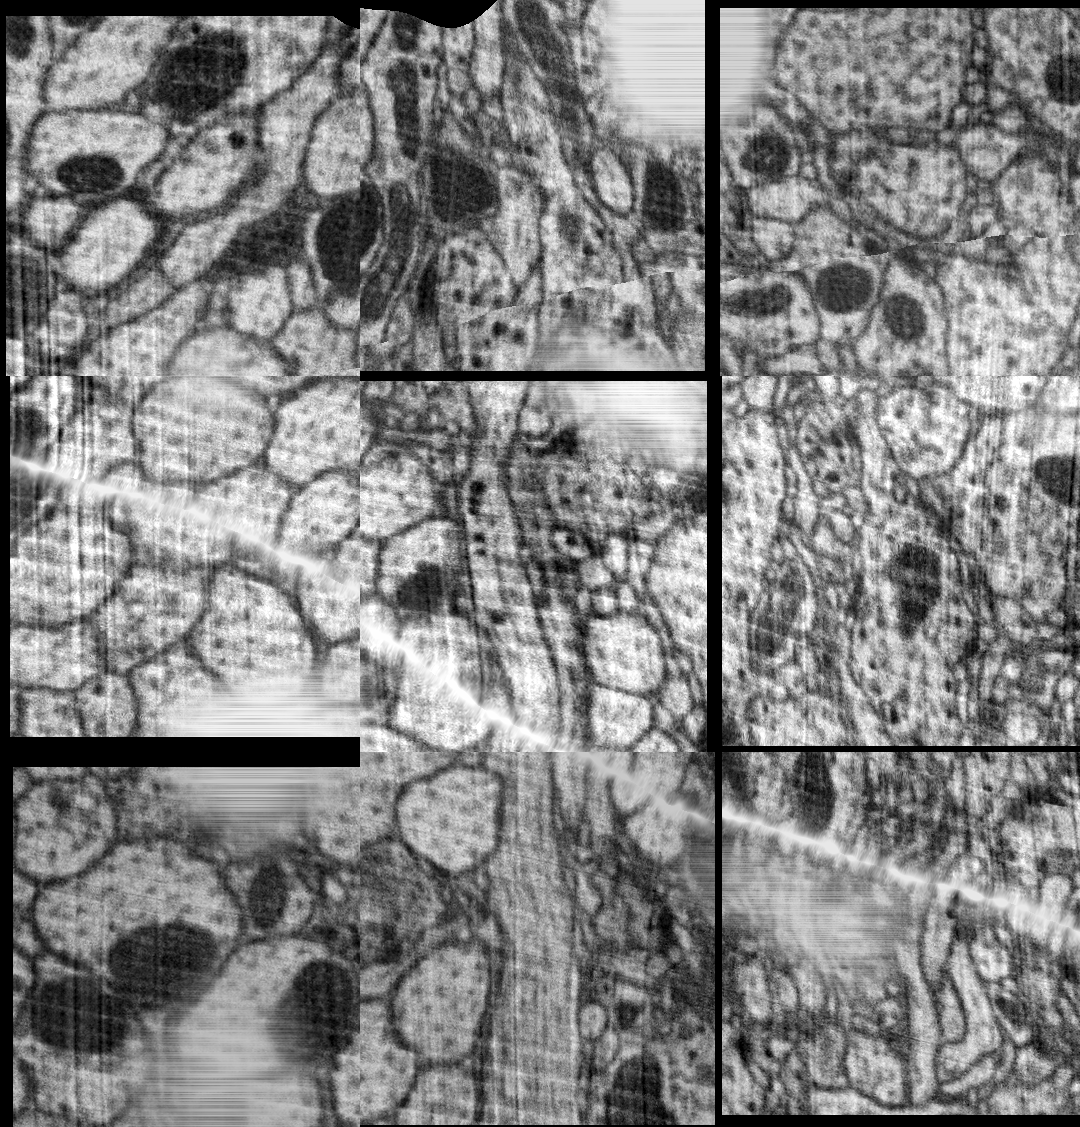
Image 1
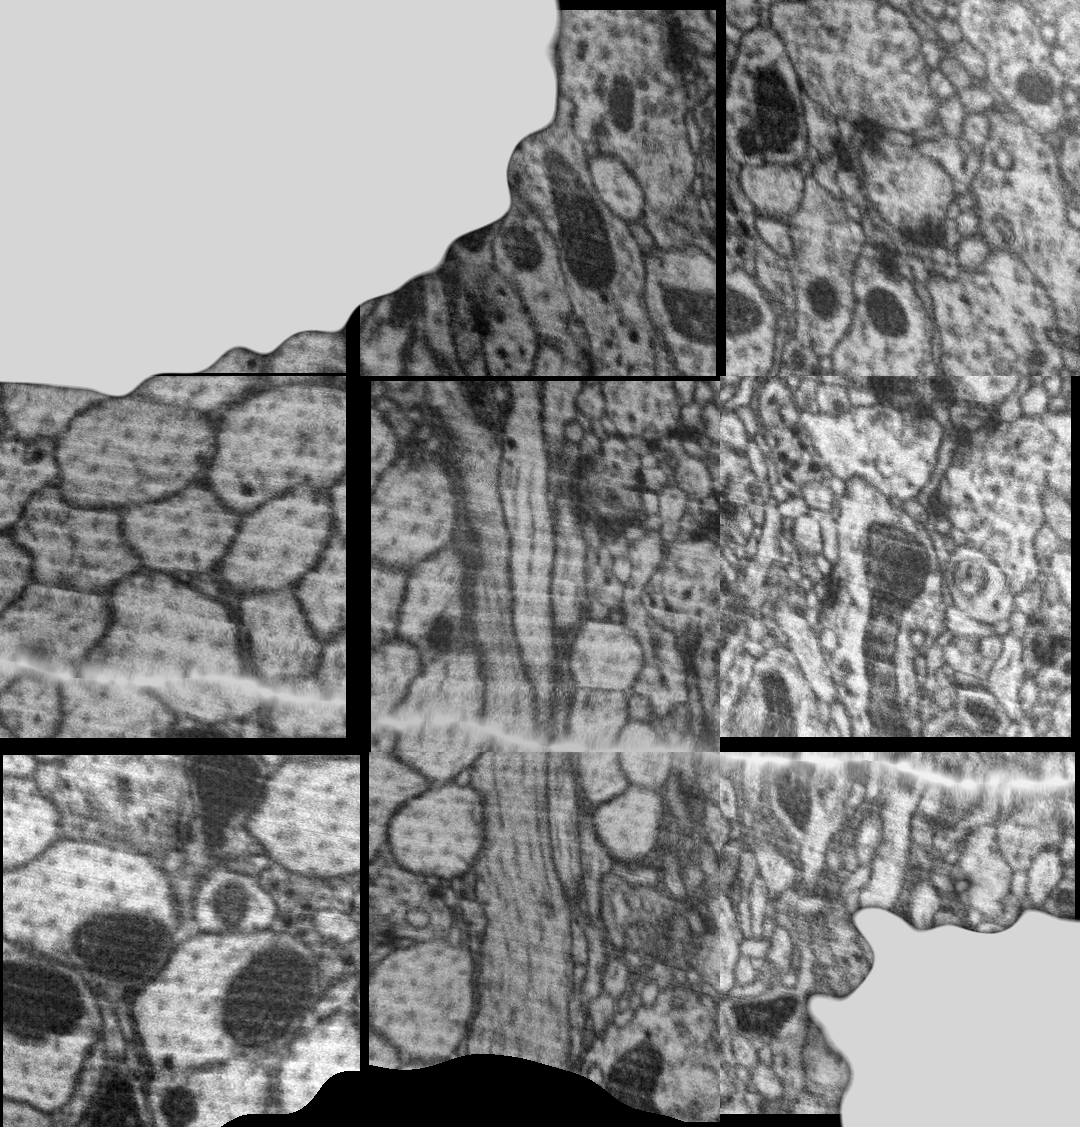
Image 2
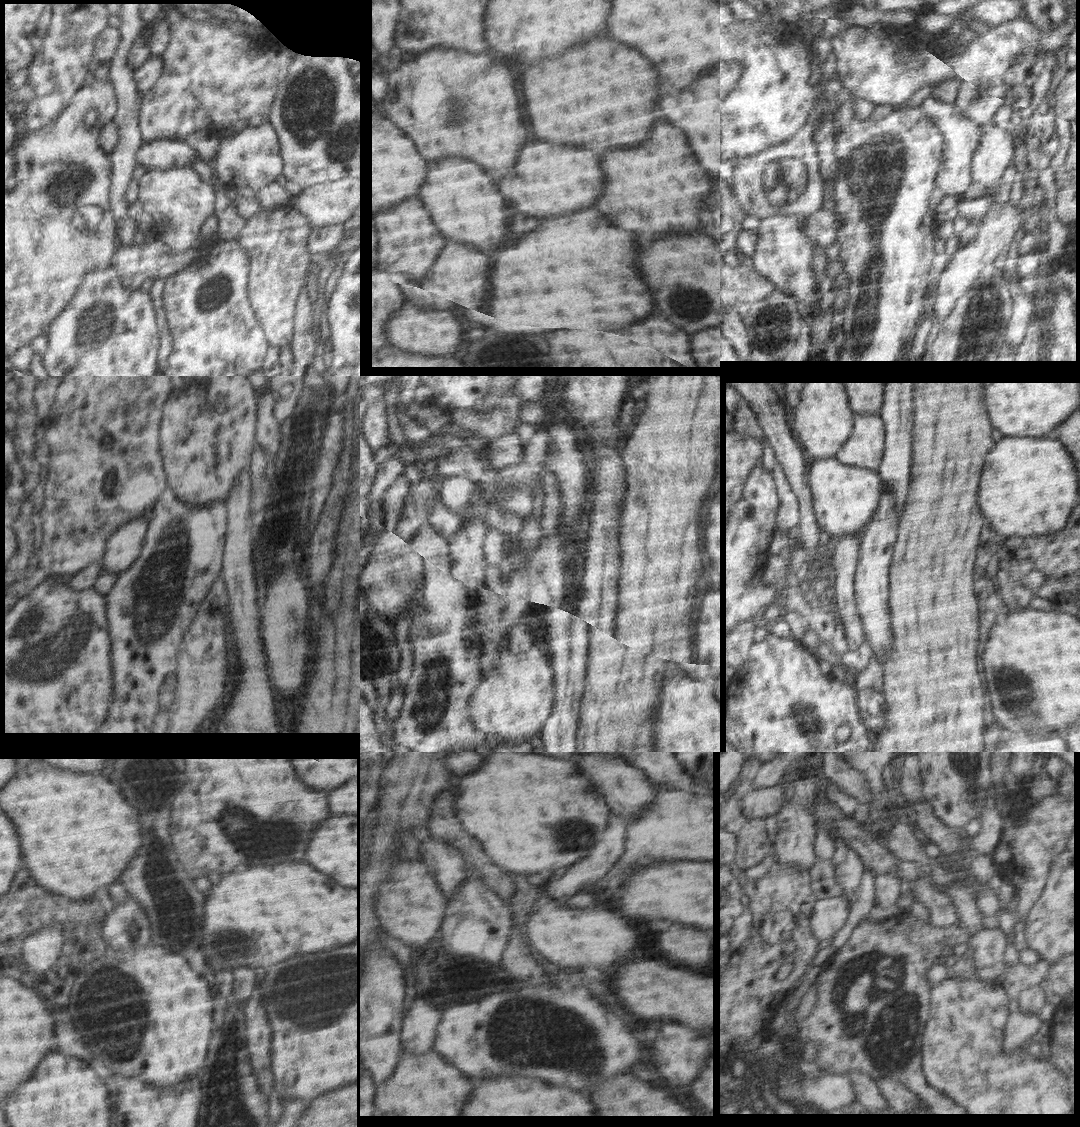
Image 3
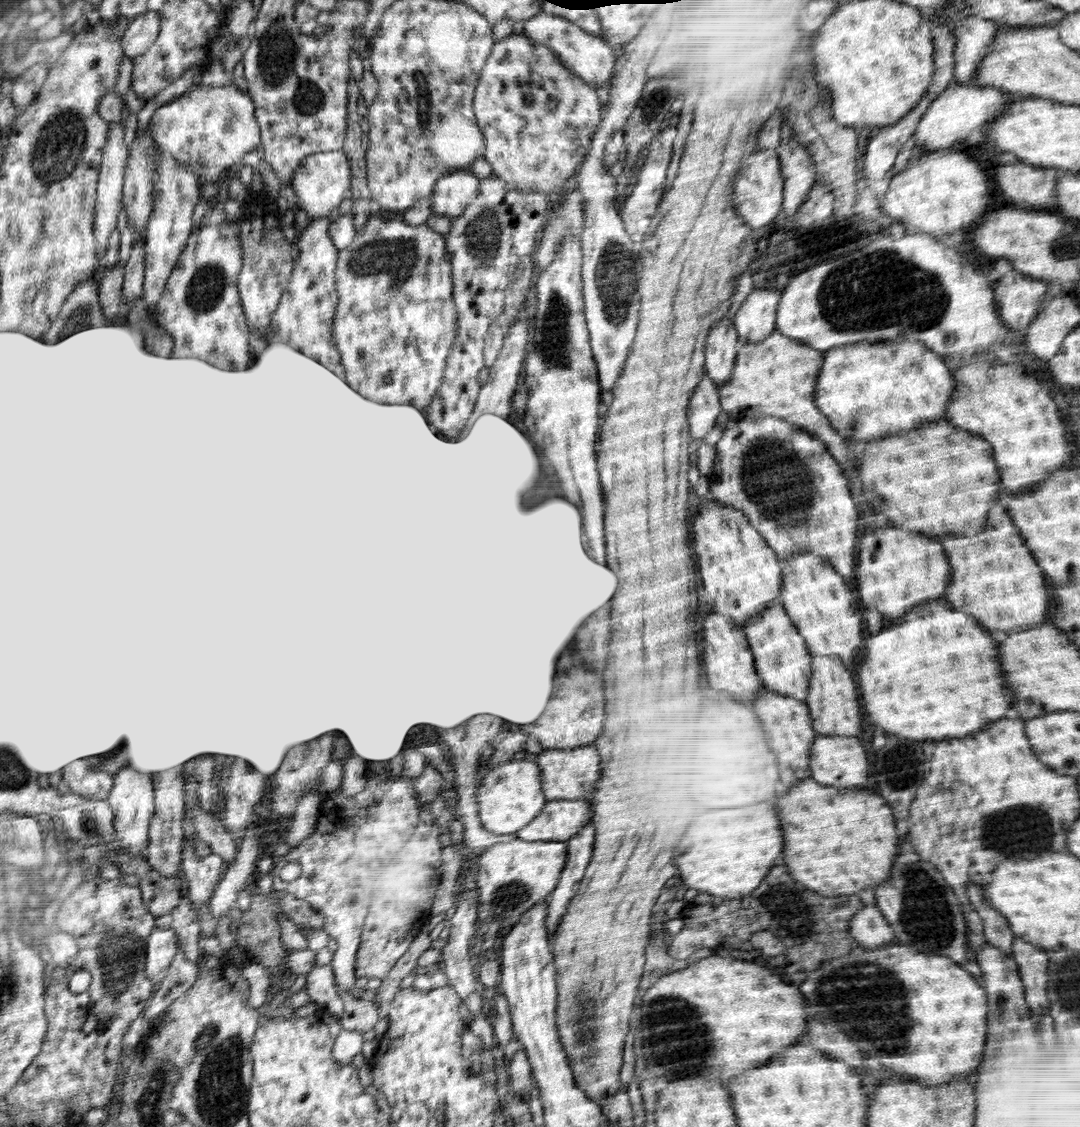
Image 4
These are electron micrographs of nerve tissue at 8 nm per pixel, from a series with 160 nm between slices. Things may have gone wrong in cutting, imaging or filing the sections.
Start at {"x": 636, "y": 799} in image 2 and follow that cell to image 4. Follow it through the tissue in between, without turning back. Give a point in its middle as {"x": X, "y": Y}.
{"x": 517, "y": 876}

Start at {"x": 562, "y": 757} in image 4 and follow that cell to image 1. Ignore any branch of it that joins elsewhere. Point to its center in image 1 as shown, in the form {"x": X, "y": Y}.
{"x": 618, "y": 718}

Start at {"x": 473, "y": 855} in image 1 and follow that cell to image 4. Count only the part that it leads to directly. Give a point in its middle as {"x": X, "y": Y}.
{"x": 726, "y": 851}

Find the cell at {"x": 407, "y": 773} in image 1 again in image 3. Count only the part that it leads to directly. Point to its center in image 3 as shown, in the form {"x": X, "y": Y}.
{"x": 76, "y": 832}

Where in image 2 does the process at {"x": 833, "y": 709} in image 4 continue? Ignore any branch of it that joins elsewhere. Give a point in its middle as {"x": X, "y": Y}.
{"x": 282, "y": 644}

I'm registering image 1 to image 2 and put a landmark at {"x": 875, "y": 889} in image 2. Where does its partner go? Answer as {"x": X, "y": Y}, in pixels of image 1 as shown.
{"x": 907, "y": 901}

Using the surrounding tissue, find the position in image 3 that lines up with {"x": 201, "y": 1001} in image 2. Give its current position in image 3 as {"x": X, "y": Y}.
{"x": 156, "y": 1003}

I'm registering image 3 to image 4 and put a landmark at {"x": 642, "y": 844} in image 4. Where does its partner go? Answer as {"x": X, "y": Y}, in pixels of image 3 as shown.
{"x": 959, "y": 482}

